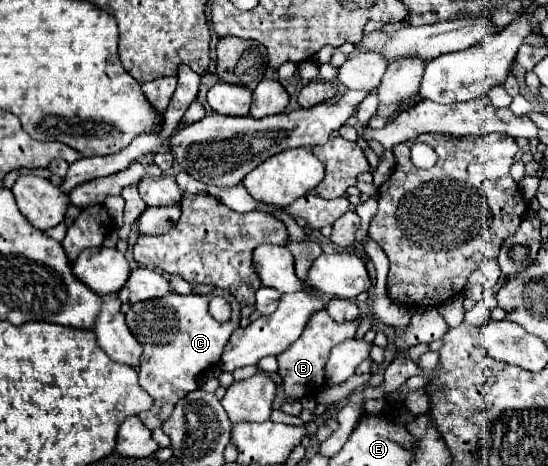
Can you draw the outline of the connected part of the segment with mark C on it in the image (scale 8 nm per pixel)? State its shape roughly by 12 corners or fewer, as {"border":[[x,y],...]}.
{"border":[[214,293],[166,295],[132,305],[130,333],[144,347],[142,389],[150,431],[198,377],[218,365],[240,321],[218,323]]}

